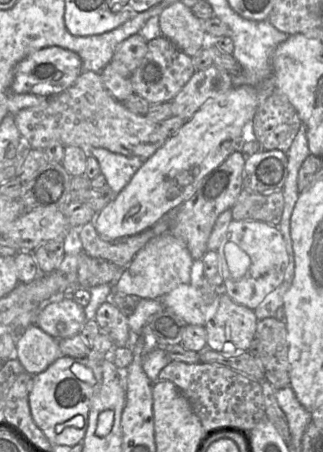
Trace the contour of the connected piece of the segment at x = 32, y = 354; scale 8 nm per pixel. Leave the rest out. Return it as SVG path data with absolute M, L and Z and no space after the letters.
M36 324L29 326L17 337L16 354L25 372L30 375L45 371L58 358L64 356L58 340Z

